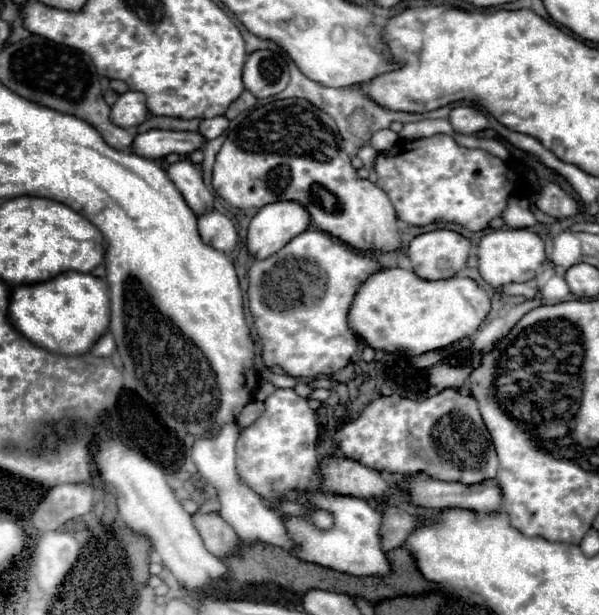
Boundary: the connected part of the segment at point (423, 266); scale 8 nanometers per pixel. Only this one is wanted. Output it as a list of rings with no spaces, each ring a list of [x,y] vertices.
[[[433,230],[419,234],[409,244],[409,260],[423,280],[443,280],[465,268],[469,240],[451,230]]]

